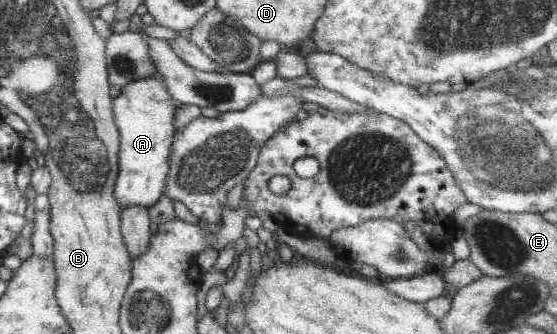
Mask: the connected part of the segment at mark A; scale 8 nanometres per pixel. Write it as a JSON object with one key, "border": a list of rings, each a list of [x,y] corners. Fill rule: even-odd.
{"border":[[[157,74],[129,82],[113,99],[113,113],[119,129],[119,174],[114,193],[122,208],[130,205],[152,207],[166,185],[170,171],[169,157],[174,142],[176,107],[163,79]]]}

